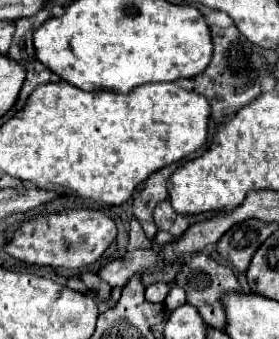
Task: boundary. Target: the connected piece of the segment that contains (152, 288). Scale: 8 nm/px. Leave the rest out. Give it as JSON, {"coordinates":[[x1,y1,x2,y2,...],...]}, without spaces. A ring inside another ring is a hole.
{"coordinates":[[154,282,146,288,146,300,148,302,164,302,164,298,168,296,168,284,164,282]]}

